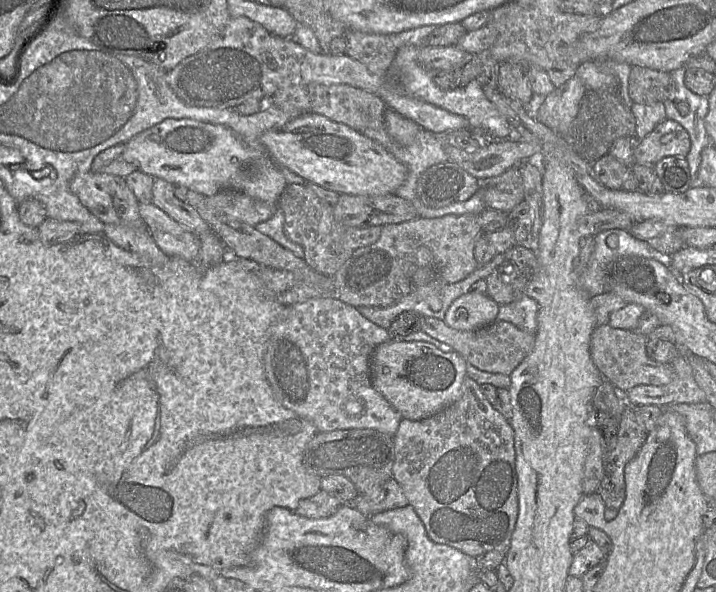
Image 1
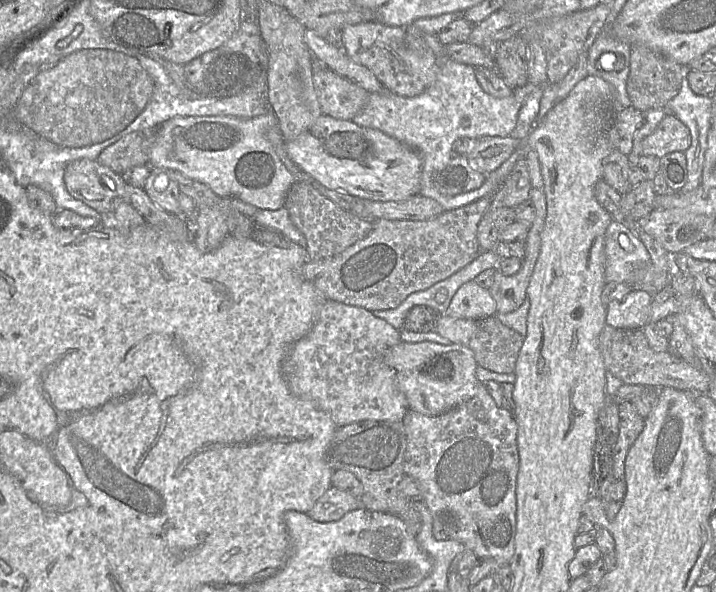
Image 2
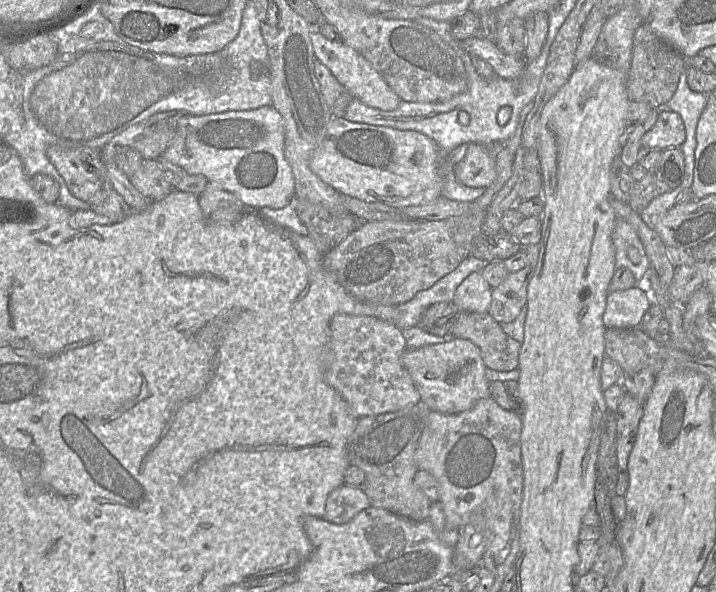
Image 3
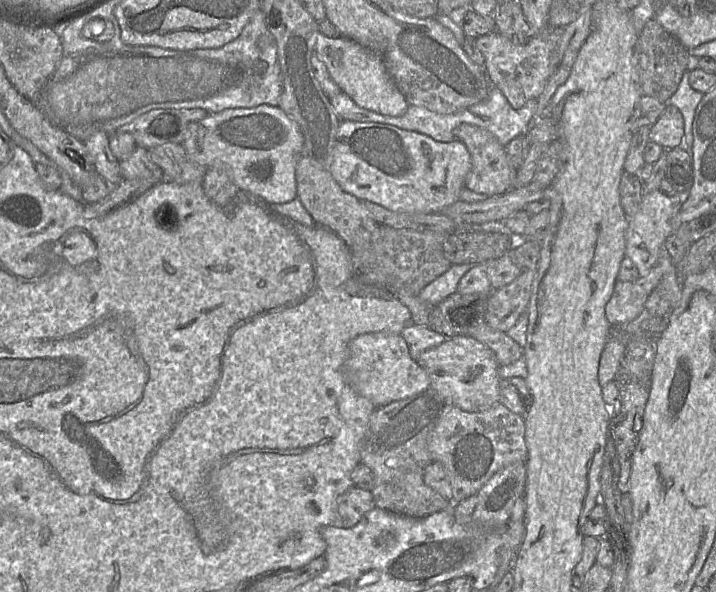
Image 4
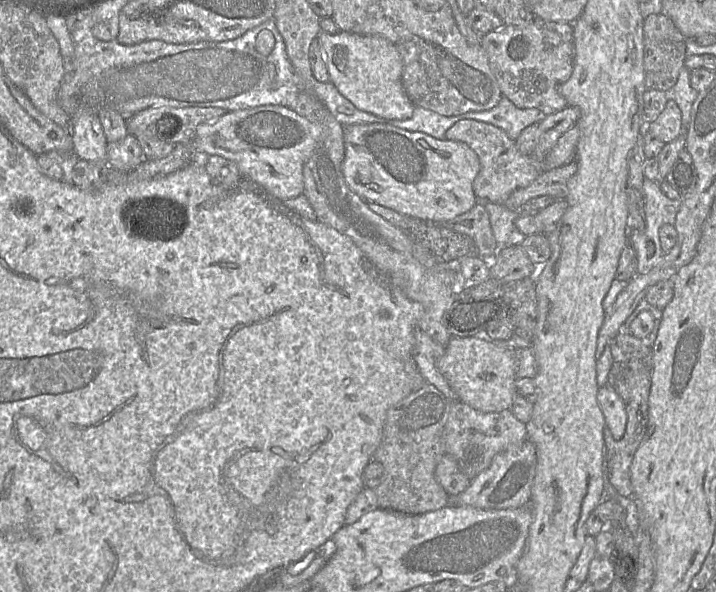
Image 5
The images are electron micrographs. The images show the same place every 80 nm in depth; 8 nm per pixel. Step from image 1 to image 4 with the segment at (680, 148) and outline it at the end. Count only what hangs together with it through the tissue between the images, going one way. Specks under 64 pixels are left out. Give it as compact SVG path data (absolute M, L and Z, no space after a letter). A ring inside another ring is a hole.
M668 105L658 120L650 126L649 141L669 150L681 146L684 136L684 119L680 110Z

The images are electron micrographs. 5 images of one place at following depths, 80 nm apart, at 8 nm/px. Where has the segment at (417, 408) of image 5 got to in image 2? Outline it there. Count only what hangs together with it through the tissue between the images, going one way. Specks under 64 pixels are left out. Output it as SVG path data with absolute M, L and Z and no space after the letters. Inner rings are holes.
M366 420L338 427L326 450L325 460L333 471L347 470L352 472L361 482L363 493L360 503L363 508L380 511L400 517L408 531L416 535L420 529L420 513L415 508L414 501L402 495L398 490L399 483L406 476L404 471L404 455L407 447L407 436L402 421Z

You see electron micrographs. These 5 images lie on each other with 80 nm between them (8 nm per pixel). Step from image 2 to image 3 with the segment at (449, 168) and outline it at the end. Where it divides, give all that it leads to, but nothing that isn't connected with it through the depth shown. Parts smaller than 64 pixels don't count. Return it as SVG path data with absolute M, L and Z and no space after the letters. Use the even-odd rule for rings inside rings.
M469 143L464 158L453 165L458 182L472 188L488 188L496 179L496 158L487 146Z

